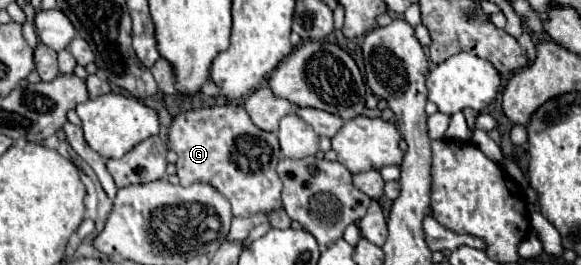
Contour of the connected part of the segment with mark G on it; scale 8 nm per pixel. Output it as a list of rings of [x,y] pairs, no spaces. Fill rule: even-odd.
[[[222,105],[210,109],[194,109],[174,117],[170,125],[170,149],[178,155],[176,169],[180,185],[198,181],[210,183],[226,195],[236,217],[250,217],[260,211],[276,211],[270,215],[270,225],[288,229],[290,217],[282,211],[280,191],[282,181],[276,173],[280,159],[278,137],[268,131],[258,131],[242,105]]]

